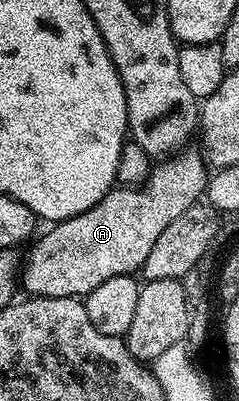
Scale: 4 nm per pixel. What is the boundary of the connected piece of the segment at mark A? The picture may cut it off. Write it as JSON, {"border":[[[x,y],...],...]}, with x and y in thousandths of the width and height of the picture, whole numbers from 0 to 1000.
{"border":[[[766,374],[749,377],[757,384],[724,404],[657,401],[632,416],[619,441],[582,464],[473,469],[439,494],[410,499],[410,509],[393,509],[393,519],[305,544],[280,544],[268,554],[230,556],[184,586],[172,581],[130,606],[138,613],[117,646],[105,641],[92,653],[96,721],[105,713],[121,736],[159,743],[335,743],[364,738],[381,723],[410,718],[410,708],[477,688],[565,686],[598,666],[611,638],[628,638],[628,618],[644,618],[661,589],[678,589],[695,566],[724,549],[745,549],[762,529],[824,511],[866,476],[879,424],[841,377]]]}

